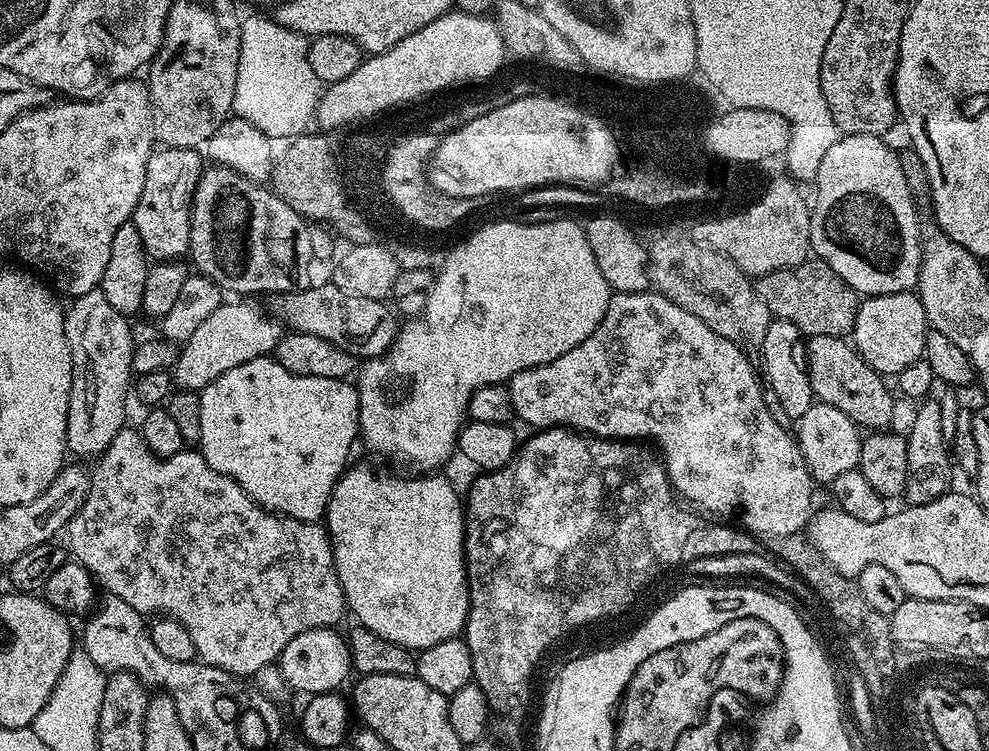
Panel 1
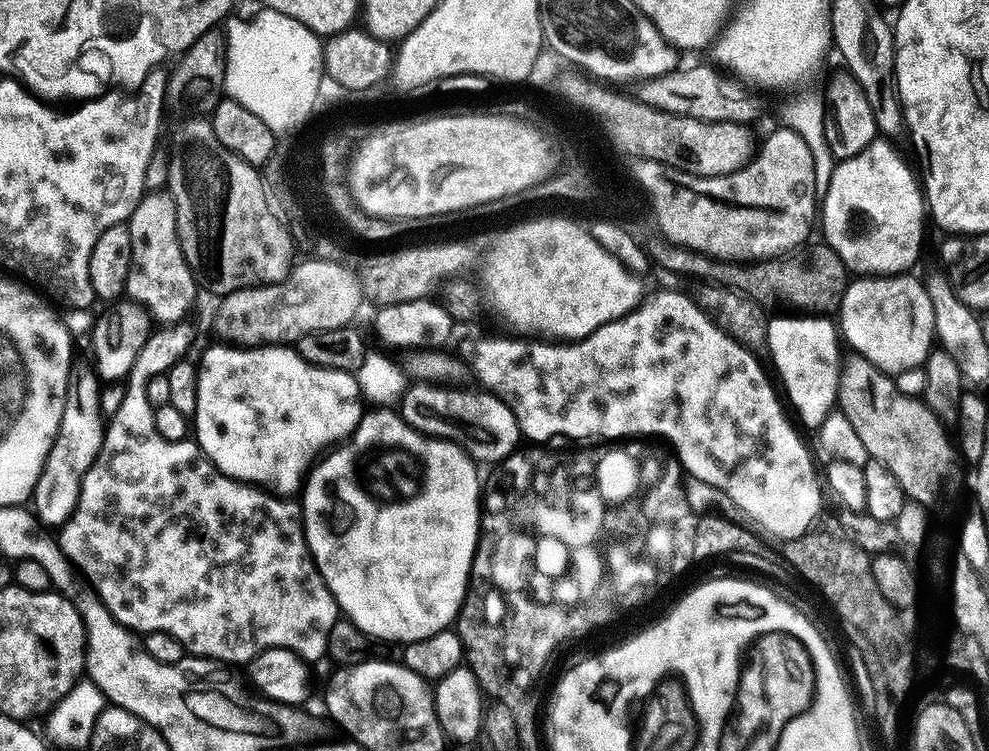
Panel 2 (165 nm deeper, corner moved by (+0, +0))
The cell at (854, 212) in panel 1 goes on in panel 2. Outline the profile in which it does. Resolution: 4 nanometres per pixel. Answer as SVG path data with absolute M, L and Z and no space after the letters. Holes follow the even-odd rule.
M883 138L873 140L870 146L866 146L858 154L854 154L850 158L839 161L832 169L832 177L830 178L830 186L826 190L826 194L822 197L822 224L824 220L824 236L823 239L838 254L838 258L842 258L842 262L847 266L849 273L863 274L869 276L894 276L904 274L909 271L908 268L920 256L920 247L924 244L924 216L926 220L926 197L922 191L921 181L914 173L908 169L908 164L902 157L896 153L897 145Z

